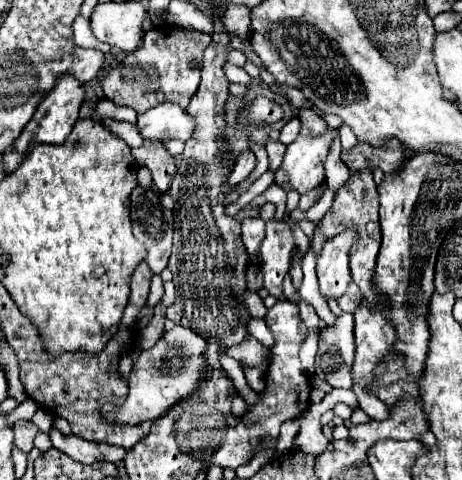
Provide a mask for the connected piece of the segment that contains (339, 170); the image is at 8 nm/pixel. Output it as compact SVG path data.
M336 133L332 145L330 145L330 151L328 151L328 157L326 157L326 185L330 189L340 189L340 185L346 183L346 179L350 177L350 169L342 163L340 159L340 137Z

